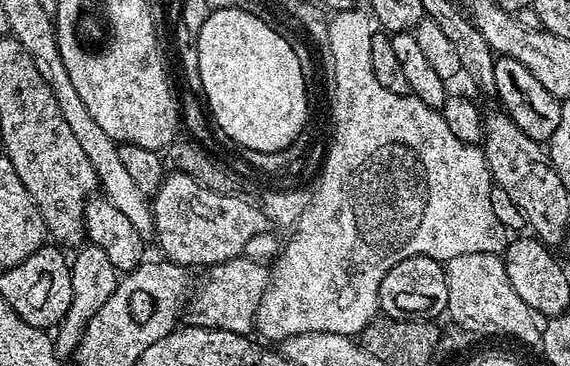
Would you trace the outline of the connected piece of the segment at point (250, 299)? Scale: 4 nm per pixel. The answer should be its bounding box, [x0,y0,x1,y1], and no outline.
[186,256,269,336]

